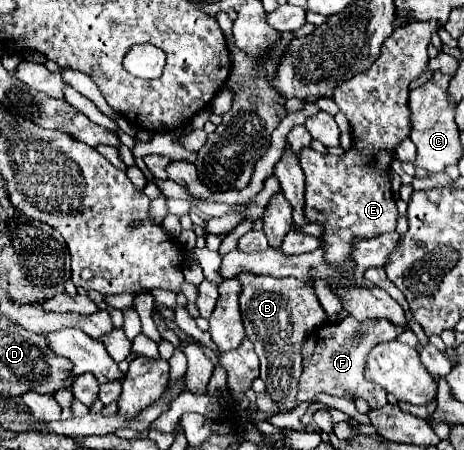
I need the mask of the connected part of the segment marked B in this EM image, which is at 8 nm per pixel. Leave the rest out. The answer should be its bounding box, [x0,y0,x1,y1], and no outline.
[238,274,326,414]

